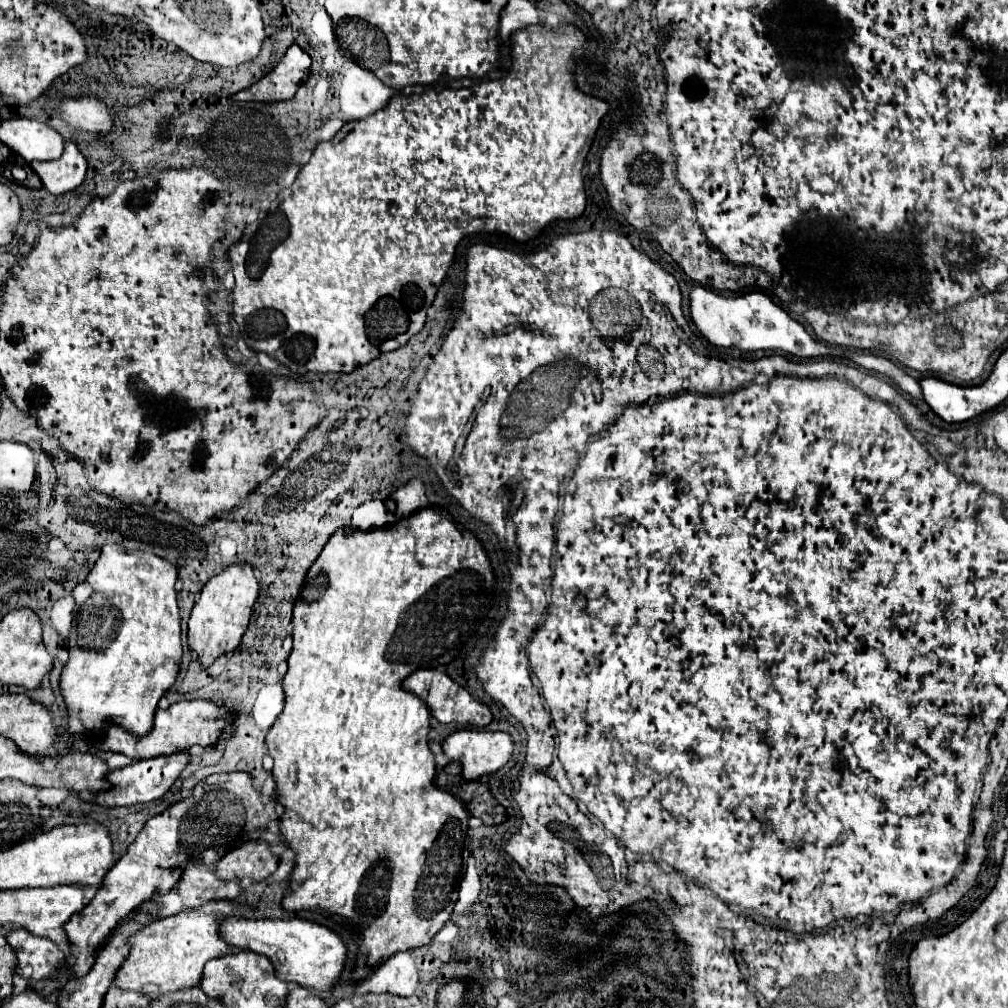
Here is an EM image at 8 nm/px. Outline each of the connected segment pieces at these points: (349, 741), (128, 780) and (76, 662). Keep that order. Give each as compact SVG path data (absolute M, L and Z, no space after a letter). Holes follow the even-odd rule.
M425 507L409 517L403 517L391 525L377 527L377 529L353 529L341 527L337 529L327 545L323 547L321 555L311 565L309 573L305 575L305 583L293 607L293 651L287 659L289 671L283 677L283 691L285 691L285 709L277 717L275 725L265 737L267 749L275 759L273 775L277 781L277 795L281 795L281 803L285 805L285 813L281 817L281 833L287 835L287 843L295 849L295 869L291 873L291 893L285 895L283 907L287 911L297 909L321 909L335 915L341 915L349 921L349 925L363 935L365 949L367 949L367 965L377 967L387 957L395 955L403 949L415 949L427 945L433 935L443 927L449 919L453 905L457 901L457 889L465 875L465 867L469 861L469 811L459 797L445 793L435 787L435 759L429 749L429 731L431 731L431 713L425 701L421 701L415 693L403 689L401 681L421 667L439 667L449 665L455 661L471 637L477 633L479 625L485 621L487 613L493 607L493 591L495 591L495 573L489 561L489 555L481 541L473 537L473 533L463 535L459 525L443 511L435 507ZM319 575L327 577L327 589L319 597ZM345 801L351 803L351 809L345 809ZM437 857L437 881L441 887L435 889L433 885L433 867Z
M177 753L177 755L167 755L167 757L153 757L153 759L139 759L133 761L131 765L123 767L123 769L115 769L107 775L111 789L103 791L95 797L95 801L99 805L105 807L117 807L117 805L135 805L135 803L147 803L147 801L155 801L159 797L163 797L171 785L179 779L181 771L189 765L191 755L189 753Z
M113 543L101 549L101 555L87 579L73 589L77 609L73 617L73 633L65 641L69 661L63 667L59 683L63 699L69 707L69 733L93 735L101 733L109 723L123 725L135 735L147 735L151 731L157 703L175 683L183 657L175 581L177 567L171 561L146 551L129 552Z

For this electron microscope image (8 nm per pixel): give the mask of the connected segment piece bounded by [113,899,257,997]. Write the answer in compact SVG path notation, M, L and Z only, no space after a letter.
M213 899L205 903L201 909L187 909L171 917L161 917L149 923L143 931L131 937L131 953L123 961L121 969L115 975L115 985L121 989L131 989L145 993L149 997L157 997L163 993L171 993L183 987L195 987L203 973L203 967L209 959L223 957L225 953L235 953L237 949L223 941L219 933L219 925L225 917L251 917L257 911L255 905L239 903L239 901L225 901L229 913L219 911L221 899Z

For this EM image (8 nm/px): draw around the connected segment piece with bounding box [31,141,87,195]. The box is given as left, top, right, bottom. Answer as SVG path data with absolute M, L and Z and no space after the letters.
M65 141L65 149L59 159L33 161L31 169L39 175L47 191L53 195L63 195L83 183L87 161L73 141Z

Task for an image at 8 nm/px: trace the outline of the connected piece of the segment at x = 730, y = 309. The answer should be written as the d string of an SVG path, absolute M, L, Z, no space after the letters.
M695 287L691 291L691 319L699 333L715 347L737 347L741 351L773 349L801 359L843 355L841 349L815 341L801 323L791 319L781 307L771 301L769 295L759 291L739 297L727 297L705 287Z

